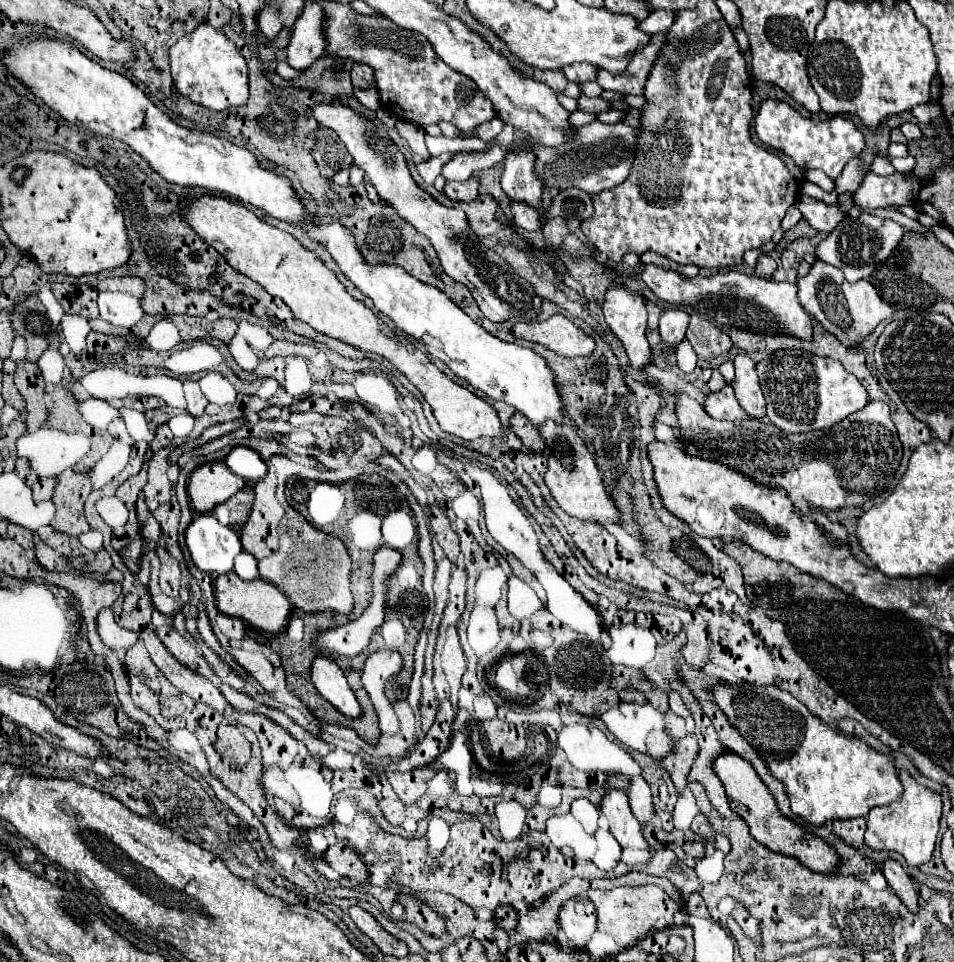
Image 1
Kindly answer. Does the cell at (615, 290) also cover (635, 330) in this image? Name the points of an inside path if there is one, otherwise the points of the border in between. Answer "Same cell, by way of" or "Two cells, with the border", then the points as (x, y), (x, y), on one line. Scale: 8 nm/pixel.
Same cell, by way of (632, 311)

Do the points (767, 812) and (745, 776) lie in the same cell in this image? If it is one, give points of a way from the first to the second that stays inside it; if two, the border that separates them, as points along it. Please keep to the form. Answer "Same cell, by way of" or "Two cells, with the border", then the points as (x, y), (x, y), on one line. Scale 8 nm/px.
Same cell, by way of (748, 798)

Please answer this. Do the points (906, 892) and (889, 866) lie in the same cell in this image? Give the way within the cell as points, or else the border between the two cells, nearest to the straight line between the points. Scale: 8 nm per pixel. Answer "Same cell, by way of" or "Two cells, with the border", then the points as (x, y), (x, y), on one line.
Same cell, by way of (889, 873)

